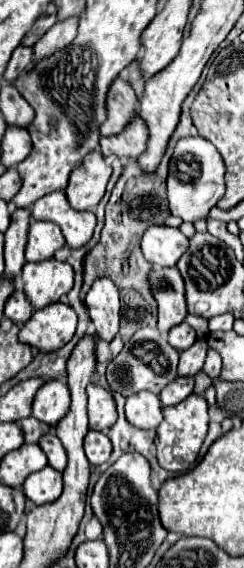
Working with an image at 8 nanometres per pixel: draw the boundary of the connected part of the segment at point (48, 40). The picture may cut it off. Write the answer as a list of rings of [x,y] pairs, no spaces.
[[[70,18],[64,22],[56,22],[34,46],[34,64],[36,60],[42,60],[44,56],[52,56],[52,52],[58,52],[62,48],[66,48],[68,44],[72,44],[72,40],[76,38],[76,28],[78,28],[78,20]]]

